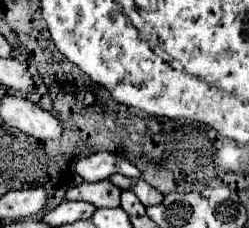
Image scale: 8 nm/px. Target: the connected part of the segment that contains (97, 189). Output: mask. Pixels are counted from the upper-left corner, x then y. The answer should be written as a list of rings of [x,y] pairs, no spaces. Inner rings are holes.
[[[110,180],[98,182],[82,182],[66,192],[68,200],[84,200],[94,204],[96,208],[118,208],[120,206],[120,188],[114,186]]]

